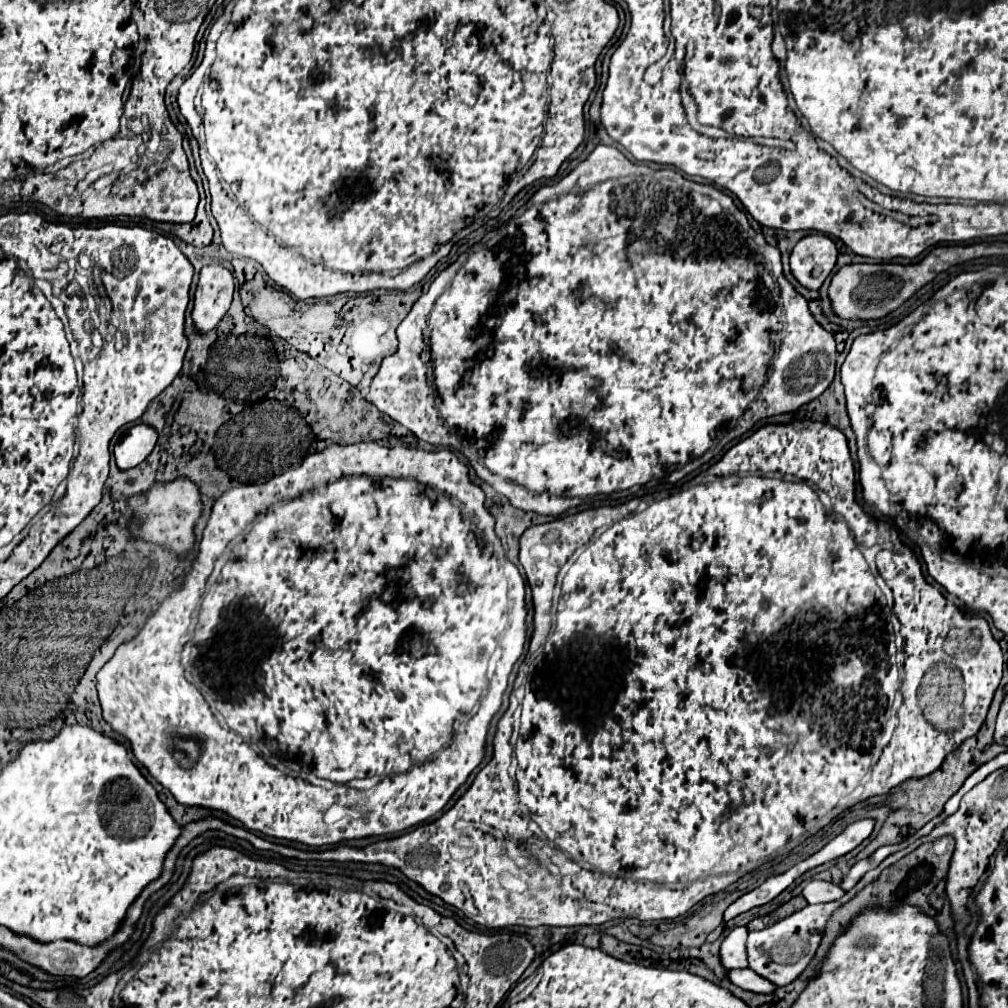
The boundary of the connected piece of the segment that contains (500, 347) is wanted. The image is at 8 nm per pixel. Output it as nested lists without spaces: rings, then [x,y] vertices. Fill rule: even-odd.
[[[597,145],[589,153],[589,157],[581,161],[567,177],[563,177],[557,185],[543,187],[531,199],[543,199],[543,203],[525,203],[519,209],[519,213],[515,213],[515,217],[511,219],[505,237],[495,247],[475,245],[473,250],[461,254],[454,263],[443,270],[443,273],[439,273],[439,277],[431,283],[429,291],[415,301],[413,309],[397,327],[397,339],[399,339],[397,351],[383,359],[379,373],[373,377],[371,389],[365,395],[365,399],[373,403],[381,413],[389,415],[393,421],[413,431],[419,439],[431,445],[437,445],[441,449],[447,449],[453,445],[455,451],[461,451],[473,465],[477,477],[489,483],[497,493],[505,495],[513,507],[523,511],[535,511],[541,515],[561,515],[569,507],[573,507],[579,499],[569,499],[559,495],[585,497],[585,495],[597,495],[597,493],[611,493],[617,489],[629,489],[633,485],[645,485],[651,479],[661,479],[685,465],[682,469],[666,476],[666,481],[674,484],[709,462],[713,455],[720,453],[729,441],[749,431],[753,423],[771,415],[795,411],[801,405],[817,399],[831,385],[835,375],[835,361],[837,361],[835,335],[825,331],[815,321],[815,317],[809,313],[809,305],[805,297],[799,295],[793,289],[793,285],[785,279],[783,269],[779,265],[781,263],[779,249],[763,243],[763,255],[761,255],[753,239],[755,231],[747,221],[747,213],[741,211],[729,195],[721,193],[713,185],[687,181],[683,175],[679,175],[673,169],[655,171],[647,165],[638,166],[631,163],[615,147]]]

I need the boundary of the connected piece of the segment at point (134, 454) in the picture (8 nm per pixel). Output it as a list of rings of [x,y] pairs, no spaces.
[[[139,423],[127,431],[121,443],[115,445],[115,461],[119,469],[131,469],[139,465],[155,447],[157,431],[147,423]]]

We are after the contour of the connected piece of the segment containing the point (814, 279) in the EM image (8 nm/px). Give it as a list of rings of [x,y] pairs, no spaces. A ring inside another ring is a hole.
[[[807,235],[791,251],[791,271],[807,289],[819,289],[837,263],[837,245],[827,235]]]

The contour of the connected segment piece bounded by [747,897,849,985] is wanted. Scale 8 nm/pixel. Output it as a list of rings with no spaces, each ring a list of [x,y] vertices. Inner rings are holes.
[[[843,897],[835,903],[807,905],[805,909],[785,917],[783,921],[767,927],[763,931],[751,931],[749,939],[747,939],[747,953],[749,953],[749,959],[751,959],[751,969],[755,973],[763,975],[765,979],[773,981],[775,985],[793,983],[807,969],[807,965],[813,961],[813,957],[819,949],[819,943],[825,935],[825,929],[827,929],[827,923],[829,923],[831,915],[845,901],[849,901],[849,897]]]

